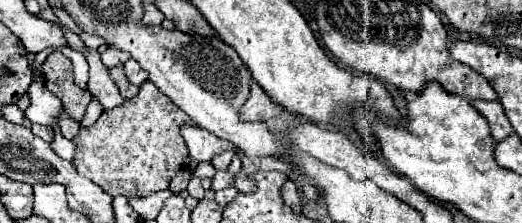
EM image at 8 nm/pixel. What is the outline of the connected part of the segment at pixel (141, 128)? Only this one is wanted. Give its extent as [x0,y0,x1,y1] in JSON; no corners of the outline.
[73,82,197,198]

